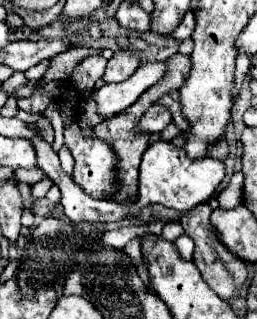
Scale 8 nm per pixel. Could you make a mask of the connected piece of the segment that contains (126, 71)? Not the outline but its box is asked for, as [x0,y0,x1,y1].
[105,48,141,82]

